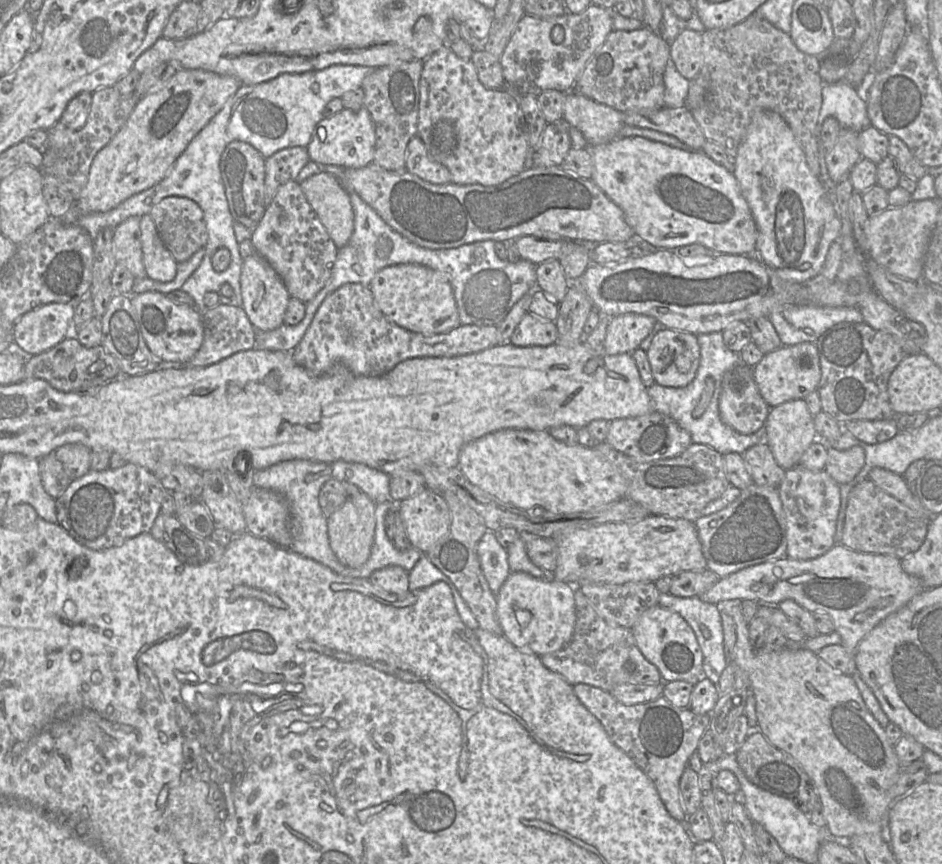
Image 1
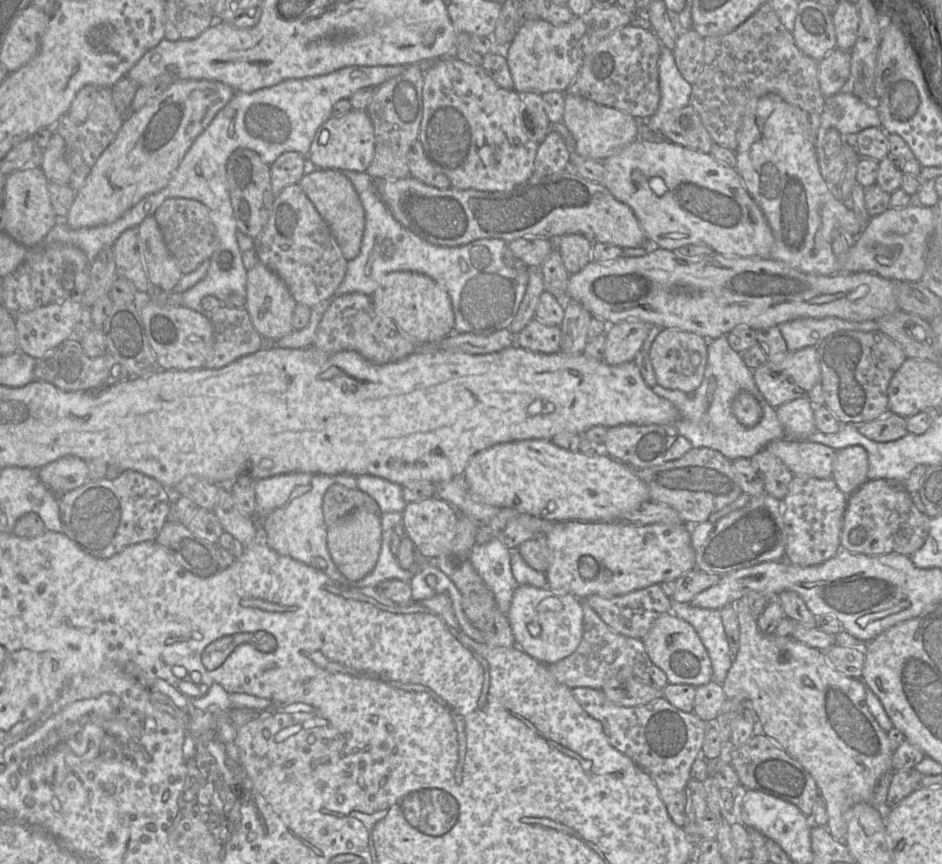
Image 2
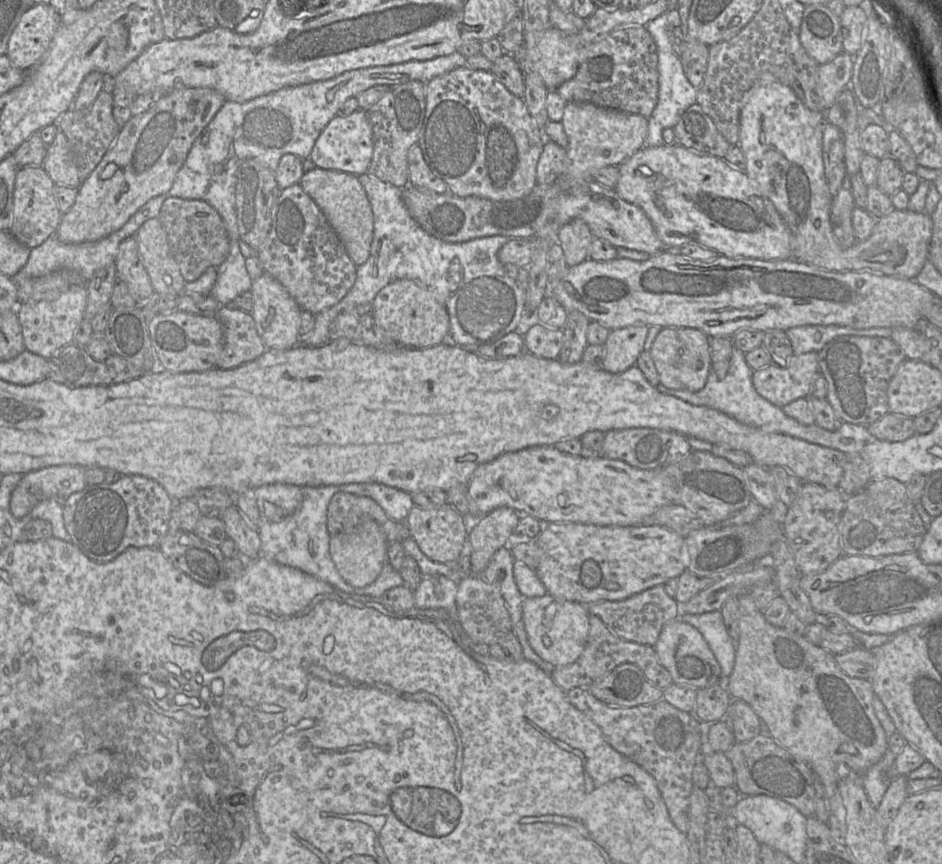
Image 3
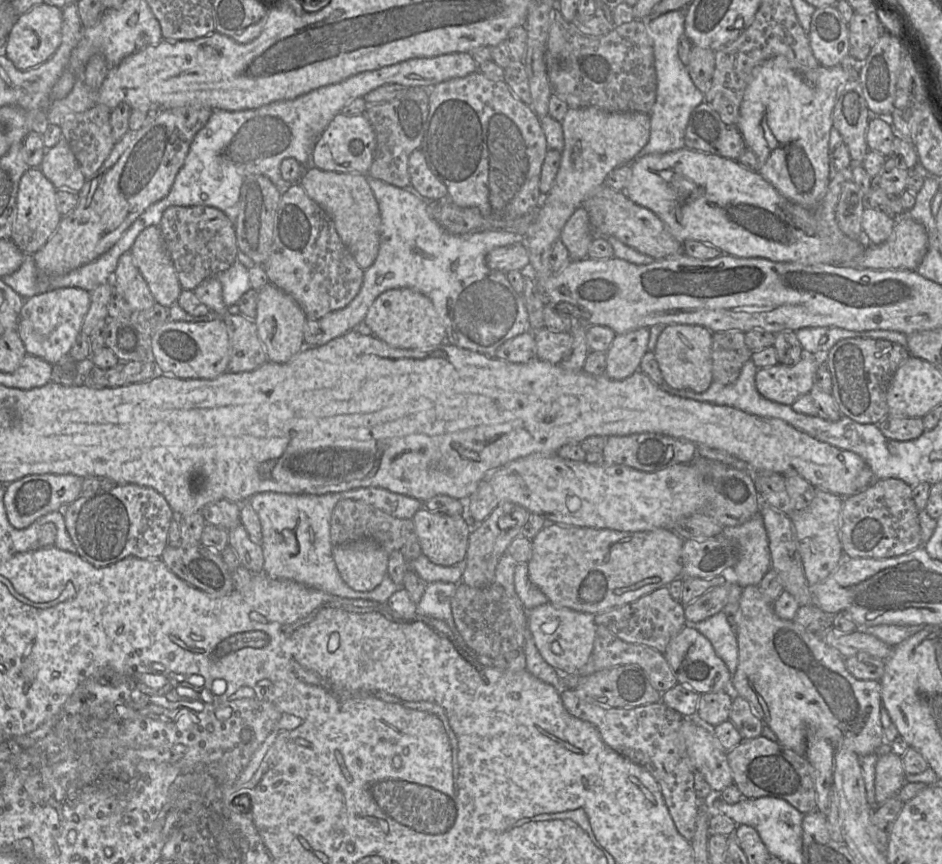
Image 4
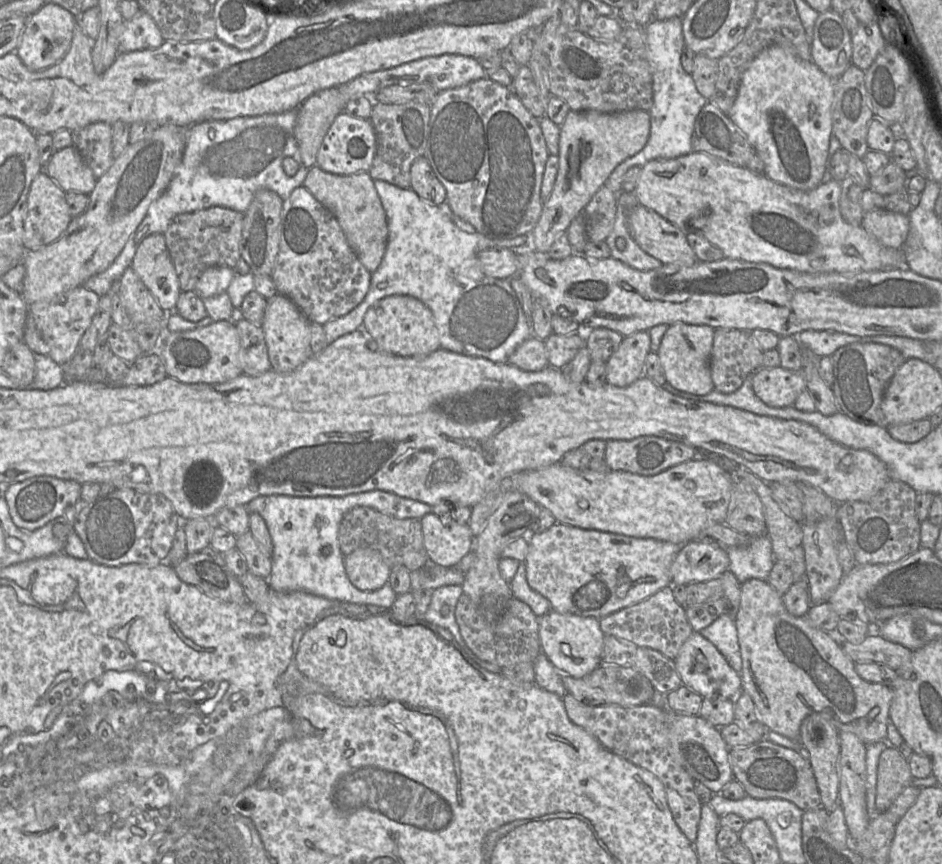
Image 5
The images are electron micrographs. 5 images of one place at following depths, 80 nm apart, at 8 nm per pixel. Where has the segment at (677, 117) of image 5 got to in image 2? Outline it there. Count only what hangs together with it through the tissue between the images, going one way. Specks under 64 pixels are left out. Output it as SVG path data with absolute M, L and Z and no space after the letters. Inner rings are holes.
M661 45L658 61L660 102L657 111L645 121L645 128L655 135L660 135L659 129L664 117L672 110L690 105L692 85L679 72L672 50Z

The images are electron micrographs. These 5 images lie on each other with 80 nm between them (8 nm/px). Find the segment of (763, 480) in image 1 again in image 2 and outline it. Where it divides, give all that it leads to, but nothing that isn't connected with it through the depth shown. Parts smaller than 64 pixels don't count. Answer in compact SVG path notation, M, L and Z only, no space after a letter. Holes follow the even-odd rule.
M763 448L750 458L763 477L765 493L782 501L794 474L774 454Z

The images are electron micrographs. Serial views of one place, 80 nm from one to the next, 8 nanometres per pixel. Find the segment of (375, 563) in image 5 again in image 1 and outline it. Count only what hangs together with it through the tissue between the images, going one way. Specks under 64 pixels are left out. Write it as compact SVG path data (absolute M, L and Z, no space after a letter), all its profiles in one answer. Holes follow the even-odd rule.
M359 492L350 496L327 519L329 545L338 560L347 567L358 568L369 559L376 527L375 504L364 492Z

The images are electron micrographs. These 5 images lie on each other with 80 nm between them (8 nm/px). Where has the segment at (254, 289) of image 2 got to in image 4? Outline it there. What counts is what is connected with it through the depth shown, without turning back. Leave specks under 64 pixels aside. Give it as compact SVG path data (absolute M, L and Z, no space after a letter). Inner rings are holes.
M267 283L258 291L255 324L259 339L270 362L277 364L286 363L306 346L306 321L305 313L293 298L272 283Z

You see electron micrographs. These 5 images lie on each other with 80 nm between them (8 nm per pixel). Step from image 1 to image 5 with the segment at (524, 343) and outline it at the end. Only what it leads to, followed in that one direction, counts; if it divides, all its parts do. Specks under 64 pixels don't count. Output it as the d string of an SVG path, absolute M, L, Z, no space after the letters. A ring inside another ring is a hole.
M581 332L566 336L553 333L544 343L548 352L549 366L562 369L586 345L586 337Z

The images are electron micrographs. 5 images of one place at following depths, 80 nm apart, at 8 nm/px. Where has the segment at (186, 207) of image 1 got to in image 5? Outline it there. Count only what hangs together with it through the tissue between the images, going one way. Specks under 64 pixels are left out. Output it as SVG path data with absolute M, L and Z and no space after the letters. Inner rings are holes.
M213 206L196 212L179 214L172 220L163 235L182 292L195 291L199 277L208 268L215 266L225 266L232 269L236 268L237 263L241 258L239 247L242 238L243 219L244 213L221 206Z

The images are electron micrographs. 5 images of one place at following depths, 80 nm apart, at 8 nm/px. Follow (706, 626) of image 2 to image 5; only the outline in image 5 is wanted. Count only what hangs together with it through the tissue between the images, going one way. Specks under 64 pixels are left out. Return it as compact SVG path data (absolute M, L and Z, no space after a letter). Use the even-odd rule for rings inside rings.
M721 614L714 622L700 631L725 657L738 673L742 670L742 657L735 621L727 614Z

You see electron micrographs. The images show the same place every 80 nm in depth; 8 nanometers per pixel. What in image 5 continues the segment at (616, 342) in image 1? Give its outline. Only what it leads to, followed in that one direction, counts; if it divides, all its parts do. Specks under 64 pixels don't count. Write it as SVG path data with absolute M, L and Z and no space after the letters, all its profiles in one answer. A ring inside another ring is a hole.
M649 331L624 337L606 364L607 383L627 387L645 375L645 361L650 350Z

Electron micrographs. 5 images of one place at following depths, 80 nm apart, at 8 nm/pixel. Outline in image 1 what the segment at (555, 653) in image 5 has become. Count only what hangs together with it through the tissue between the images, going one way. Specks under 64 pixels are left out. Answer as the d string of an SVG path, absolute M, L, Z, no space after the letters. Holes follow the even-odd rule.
M512 571L496 594L497 616L503 635L523 652L538 656L566 646L576 621L575 586L555 579L540 579L526 572Z

